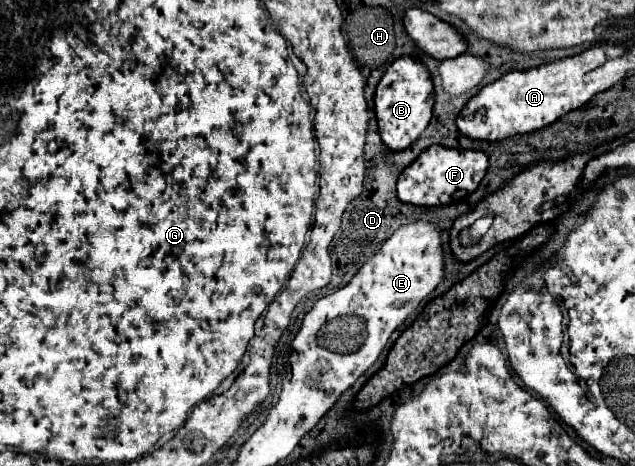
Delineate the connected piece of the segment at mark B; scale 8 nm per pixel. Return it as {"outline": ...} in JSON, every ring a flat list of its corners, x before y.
{"outline":[[399,56,381,78,377,92,375,92,375,112,379,122,379,134,391,150,405,150,411,146,419,134,427,128,431,116,433,116,433,82,431,74,425,68,423,62,419,62,415,56]]}

